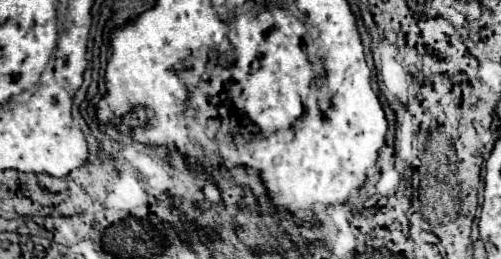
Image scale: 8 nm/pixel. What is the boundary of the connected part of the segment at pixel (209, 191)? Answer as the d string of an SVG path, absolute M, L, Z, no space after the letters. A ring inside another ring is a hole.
M208 181L206 187L204 187L204 203L202 203L202 207L210 207L212 203L218 203L218 199L220 199L220 191L218 191L216 183Z

